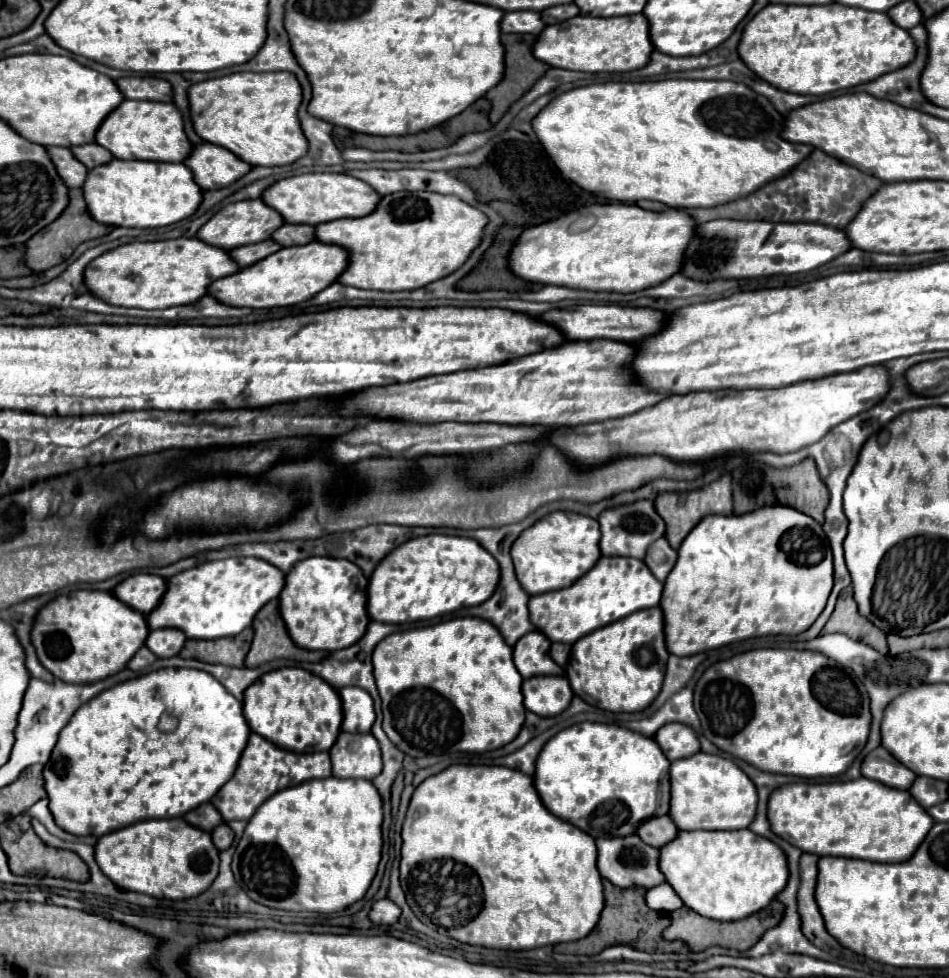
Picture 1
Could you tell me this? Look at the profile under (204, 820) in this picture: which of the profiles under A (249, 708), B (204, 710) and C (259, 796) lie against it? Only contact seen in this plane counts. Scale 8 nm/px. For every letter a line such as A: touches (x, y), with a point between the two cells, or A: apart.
A: apart
B: touches (195, 807)
C: touches (217, 810)

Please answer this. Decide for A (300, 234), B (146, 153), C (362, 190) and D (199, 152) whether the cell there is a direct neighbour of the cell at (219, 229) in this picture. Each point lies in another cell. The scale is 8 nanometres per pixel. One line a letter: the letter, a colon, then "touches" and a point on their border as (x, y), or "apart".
A: touches (276, 229)
B: apart
C: touches (273, 208)
D: apart

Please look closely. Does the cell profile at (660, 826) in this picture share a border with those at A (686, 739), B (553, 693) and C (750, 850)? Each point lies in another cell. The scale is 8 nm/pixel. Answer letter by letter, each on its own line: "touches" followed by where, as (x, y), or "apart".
A: apart
B: apart
C: touches (671, 841)

